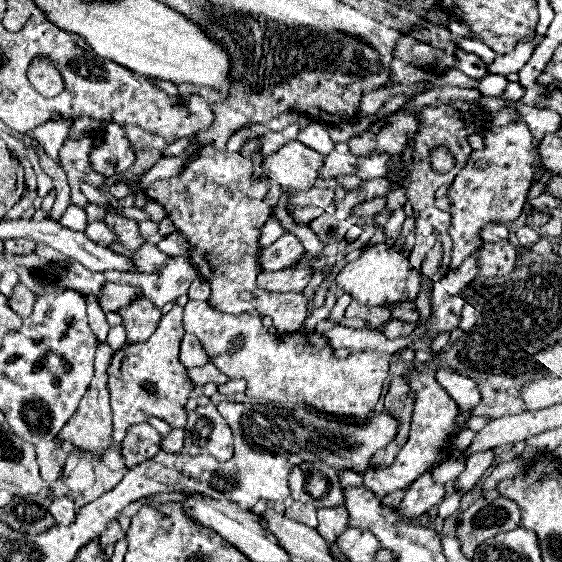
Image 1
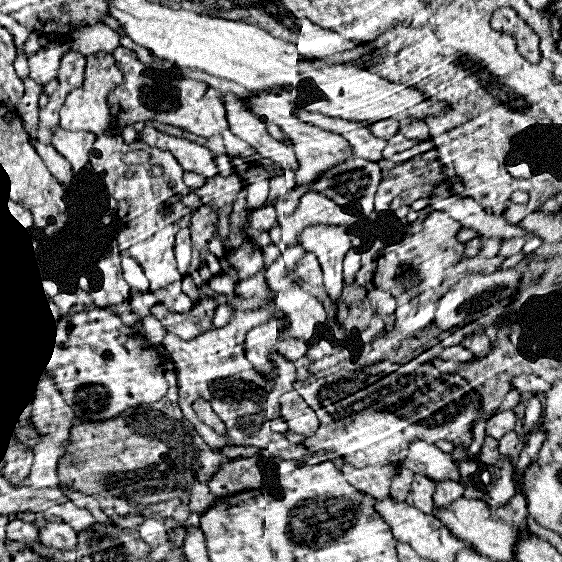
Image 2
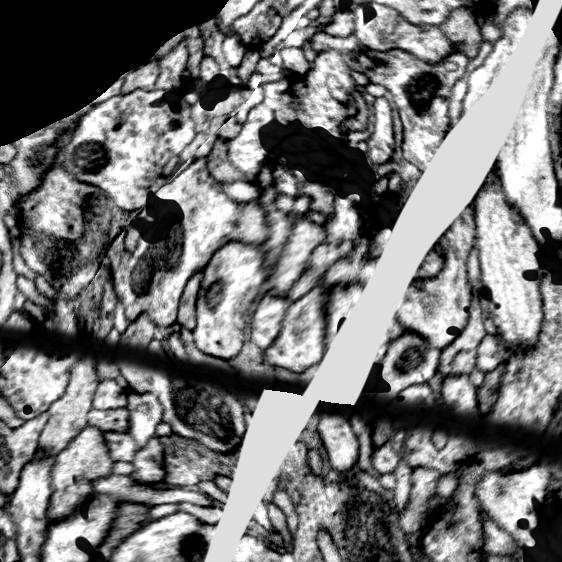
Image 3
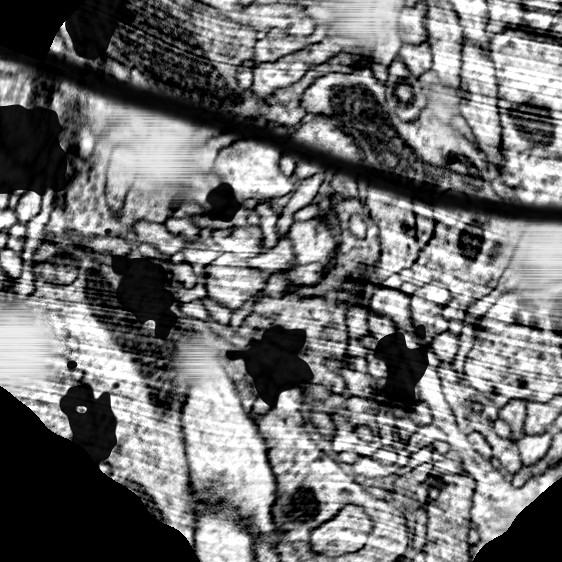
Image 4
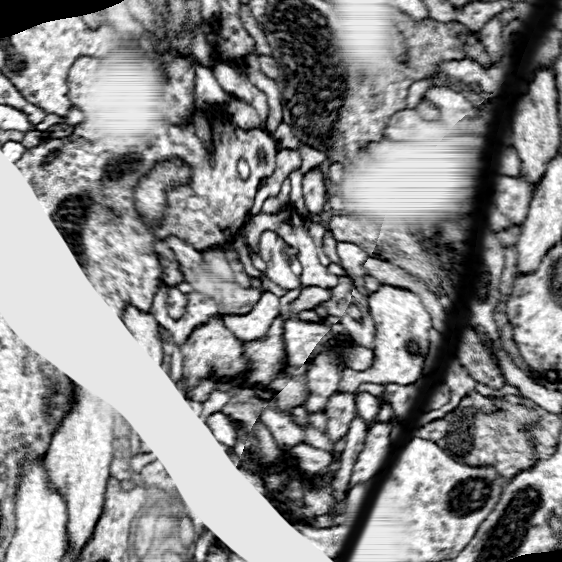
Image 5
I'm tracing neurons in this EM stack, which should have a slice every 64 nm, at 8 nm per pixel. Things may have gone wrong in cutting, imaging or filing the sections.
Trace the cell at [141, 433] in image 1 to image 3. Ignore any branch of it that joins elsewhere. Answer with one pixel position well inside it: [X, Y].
[97, 304]

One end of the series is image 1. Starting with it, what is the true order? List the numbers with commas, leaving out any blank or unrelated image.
1, 4, 5, 3, 2

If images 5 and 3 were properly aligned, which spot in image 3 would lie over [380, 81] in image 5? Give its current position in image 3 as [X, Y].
[317, 553]

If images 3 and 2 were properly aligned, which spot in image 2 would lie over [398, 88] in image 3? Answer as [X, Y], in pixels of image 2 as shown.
[140, 115]

